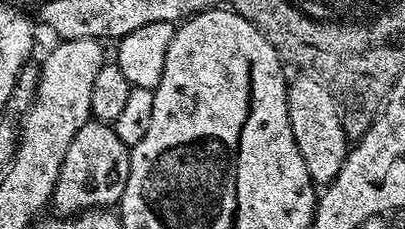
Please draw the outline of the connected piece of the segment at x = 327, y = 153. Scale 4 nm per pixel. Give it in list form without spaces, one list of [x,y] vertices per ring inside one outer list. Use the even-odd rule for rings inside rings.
[[[302,73],[299,76],[299,79],[291,78],[286,88],[288,121],[292,125],[292,137],[300,149],[300,157],[304,157],[304,165],[308,165],[310,180],[315,185],[325,185],[340,173],[340,165],[344,165],[346,160],[348,140],[330,90],[313,74]]]

